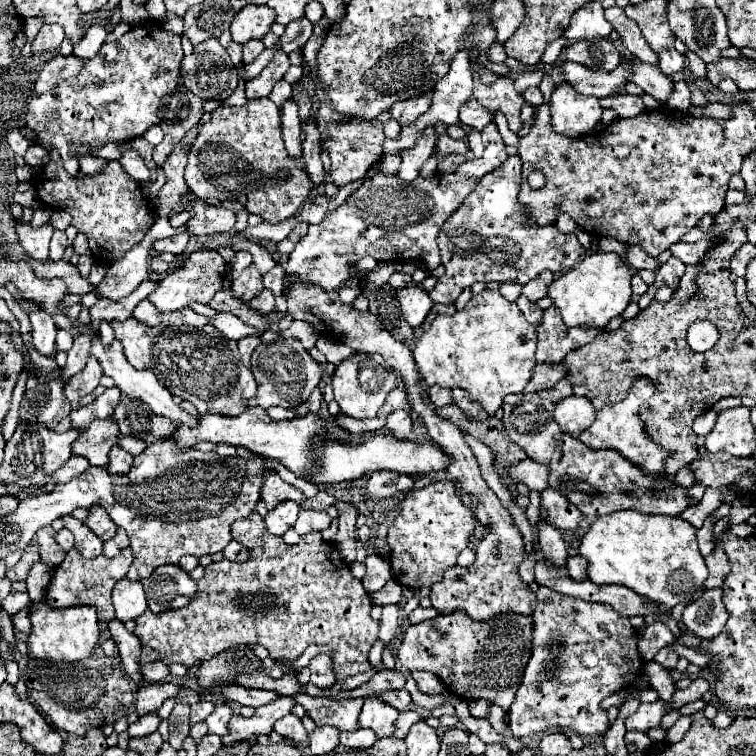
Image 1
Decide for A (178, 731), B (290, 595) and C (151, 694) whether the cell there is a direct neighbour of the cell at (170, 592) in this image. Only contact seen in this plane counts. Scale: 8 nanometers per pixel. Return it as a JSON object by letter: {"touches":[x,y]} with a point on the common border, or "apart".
{"A":"apart","B":{"touches":[176,608]},"C":"apart"}

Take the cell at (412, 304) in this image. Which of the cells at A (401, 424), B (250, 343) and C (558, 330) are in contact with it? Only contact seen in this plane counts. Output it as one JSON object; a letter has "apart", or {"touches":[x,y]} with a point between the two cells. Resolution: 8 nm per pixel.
{"A":"apart","B":"apart","C":"apart"}

